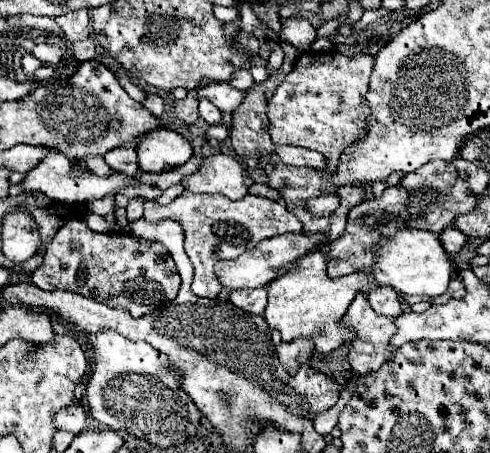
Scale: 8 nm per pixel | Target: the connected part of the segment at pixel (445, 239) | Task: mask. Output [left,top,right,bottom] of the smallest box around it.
[439,226,467,254]

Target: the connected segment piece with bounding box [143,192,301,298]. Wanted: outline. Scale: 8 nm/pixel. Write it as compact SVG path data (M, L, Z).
M183 192L167 206L159 206L151 200L145 202L143 218L149 222L159 222L163 218L173 218L181 222L181 226L185 228L185 252L195 270L191 290L193 294L205 298L215 298L221 292L221 284L217 284L217 278L213 274L213 264L217 260L237 258L245 250L251 250L261 240L271 236L285 234L285 232L301 232L301 222L289 210L285 210L283 204L263 196L251 196L251 194L233 202L219 194L215 196L215 194Z

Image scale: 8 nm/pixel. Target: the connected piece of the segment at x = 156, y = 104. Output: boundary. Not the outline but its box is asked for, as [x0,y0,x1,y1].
[143,94,165,116]

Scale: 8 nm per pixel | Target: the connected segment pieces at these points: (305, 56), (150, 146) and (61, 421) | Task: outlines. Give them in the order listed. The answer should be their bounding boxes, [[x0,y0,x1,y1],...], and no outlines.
[[267,50,373,168],[139,128,191,174],[53,404,87,434]]

